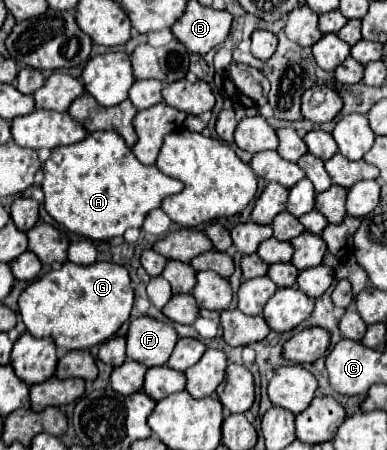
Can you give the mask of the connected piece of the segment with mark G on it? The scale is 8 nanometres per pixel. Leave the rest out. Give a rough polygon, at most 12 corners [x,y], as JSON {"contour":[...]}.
{"contour":[[113,262],[31,282],[19,314],[57,348],[101,344],[131,316]]}

